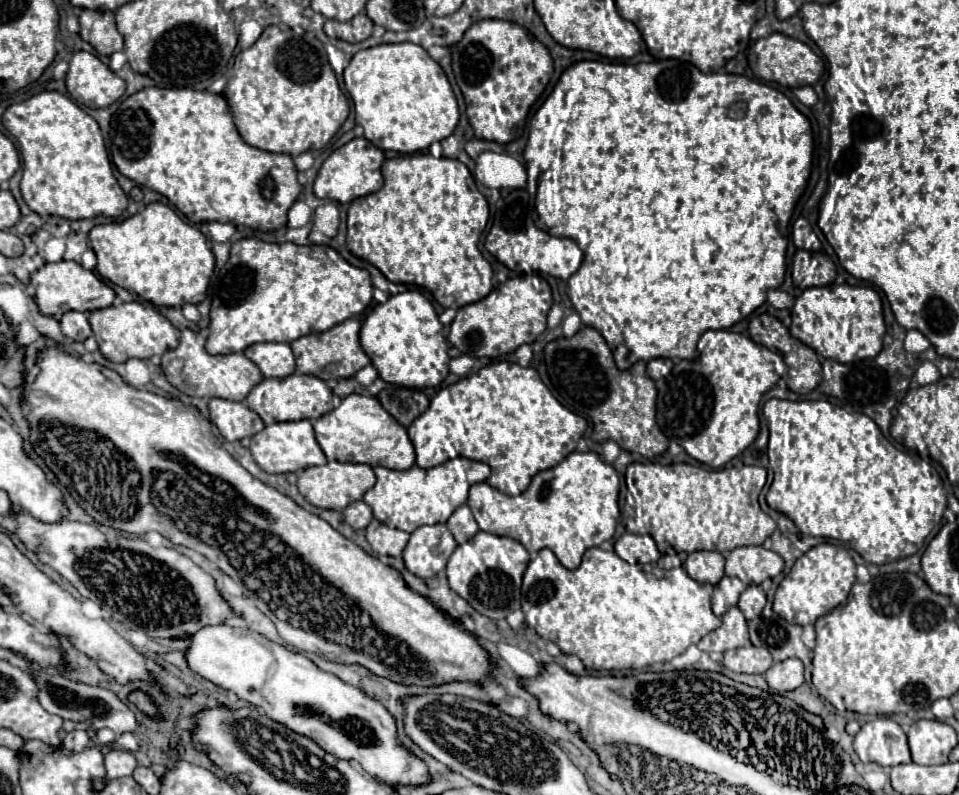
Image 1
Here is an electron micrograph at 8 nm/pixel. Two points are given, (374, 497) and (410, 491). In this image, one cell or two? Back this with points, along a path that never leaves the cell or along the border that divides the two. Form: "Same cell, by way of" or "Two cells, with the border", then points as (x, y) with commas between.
Same cell, by way of (410, 490)

